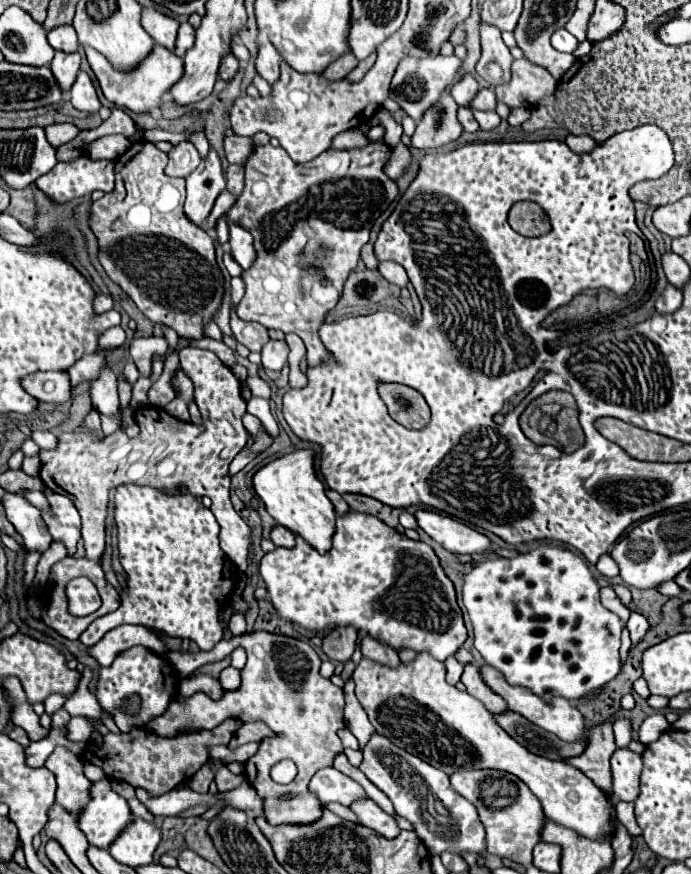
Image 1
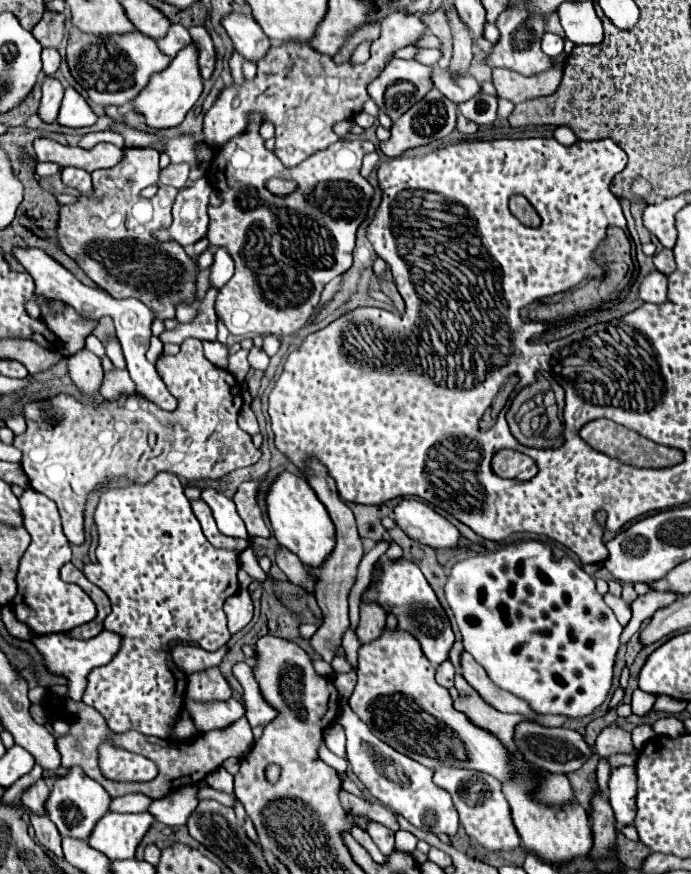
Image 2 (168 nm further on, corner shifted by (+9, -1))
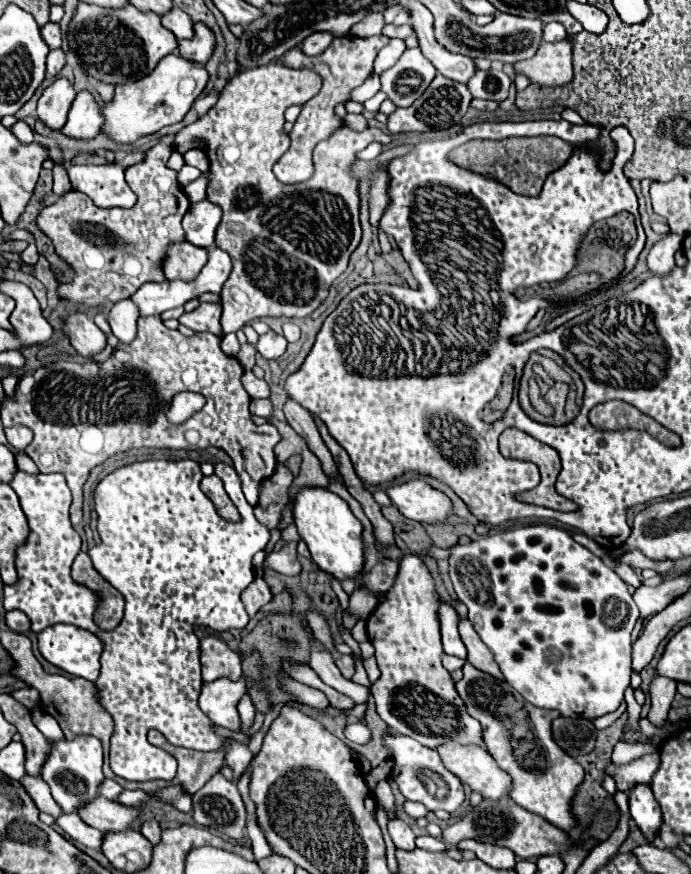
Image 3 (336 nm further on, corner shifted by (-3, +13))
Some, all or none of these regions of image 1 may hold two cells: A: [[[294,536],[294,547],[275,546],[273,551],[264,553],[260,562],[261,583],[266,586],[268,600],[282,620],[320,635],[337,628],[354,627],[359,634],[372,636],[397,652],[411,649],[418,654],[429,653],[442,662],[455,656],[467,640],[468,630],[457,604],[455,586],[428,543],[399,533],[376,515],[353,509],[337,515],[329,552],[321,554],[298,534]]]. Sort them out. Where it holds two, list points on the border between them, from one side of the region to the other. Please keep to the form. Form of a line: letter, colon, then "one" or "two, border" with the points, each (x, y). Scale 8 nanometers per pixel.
A: one

